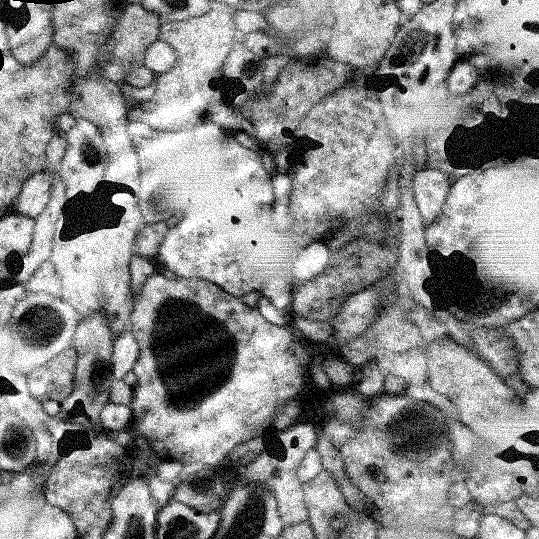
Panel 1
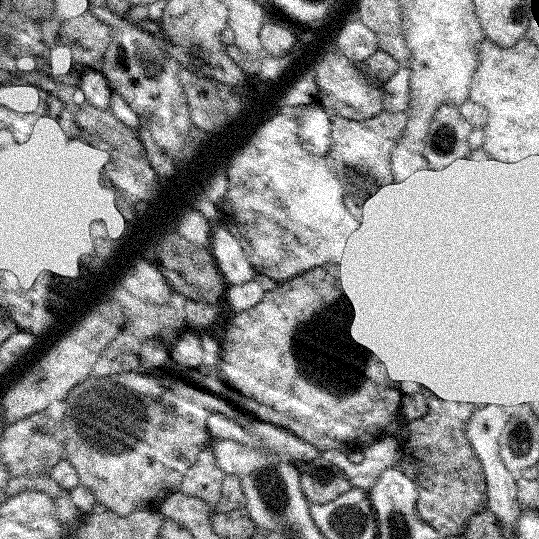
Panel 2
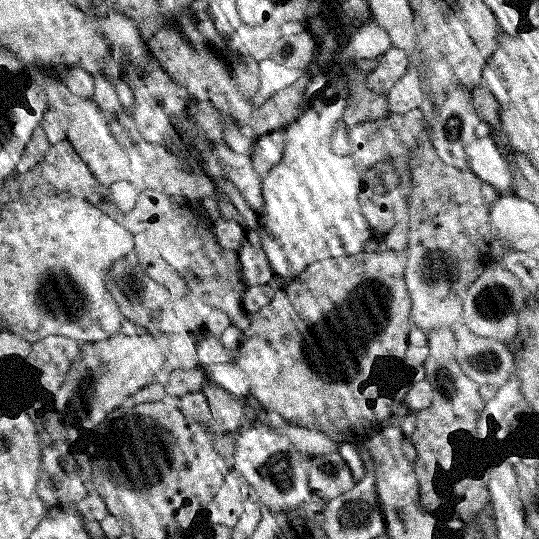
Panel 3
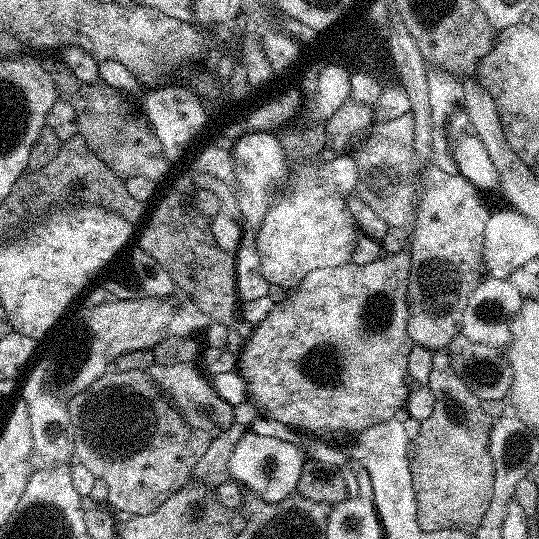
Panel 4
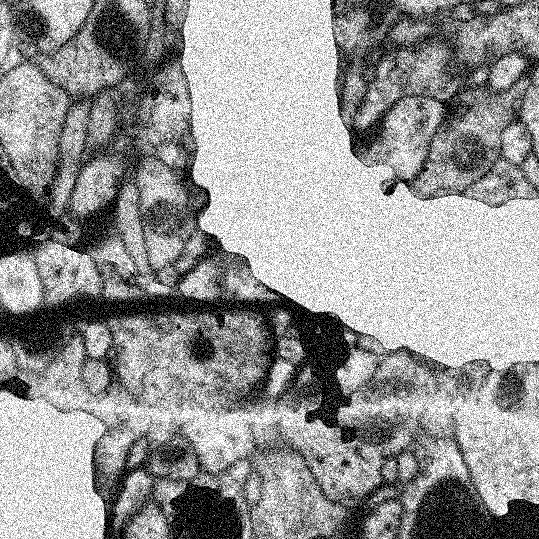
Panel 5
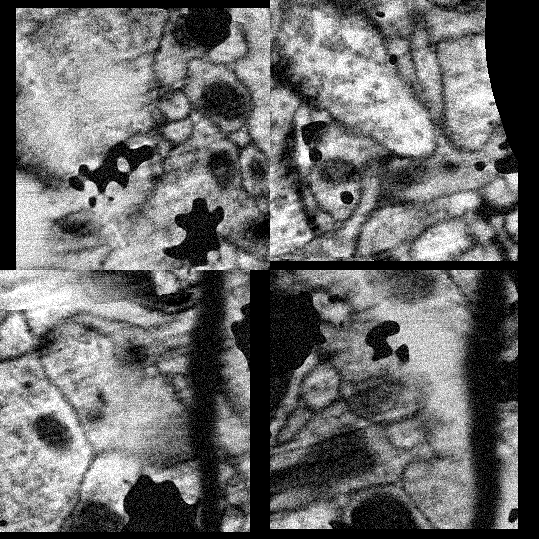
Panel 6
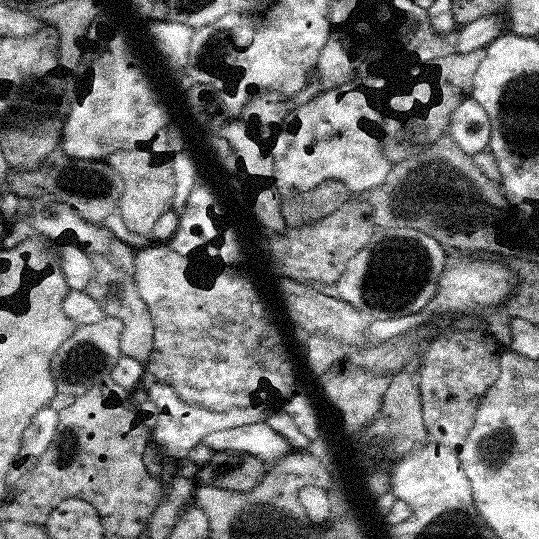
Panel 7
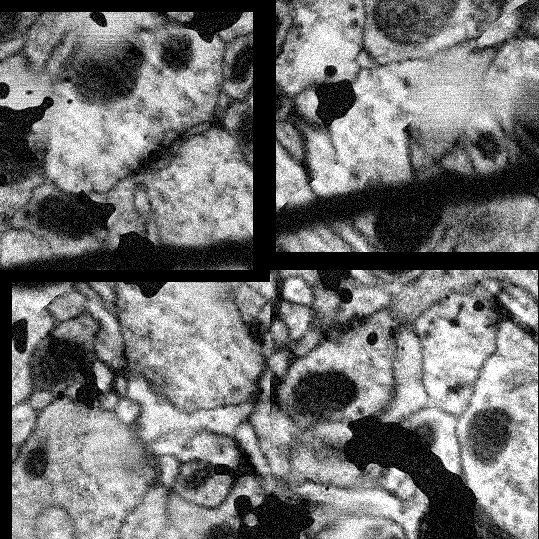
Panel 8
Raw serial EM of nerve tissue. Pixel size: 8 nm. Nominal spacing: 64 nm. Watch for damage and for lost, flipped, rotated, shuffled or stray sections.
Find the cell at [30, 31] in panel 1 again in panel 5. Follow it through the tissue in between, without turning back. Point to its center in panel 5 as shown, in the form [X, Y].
[49, 23]

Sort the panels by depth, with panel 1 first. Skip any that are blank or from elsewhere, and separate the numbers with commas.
1, 2, 3, 4, 5, 6, 7, 8

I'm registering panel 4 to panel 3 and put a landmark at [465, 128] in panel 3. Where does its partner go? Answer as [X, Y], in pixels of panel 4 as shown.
[456, 133]

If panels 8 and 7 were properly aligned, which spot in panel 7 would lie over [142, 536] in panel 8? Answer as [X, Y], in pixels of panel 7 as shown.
[165, 524]

